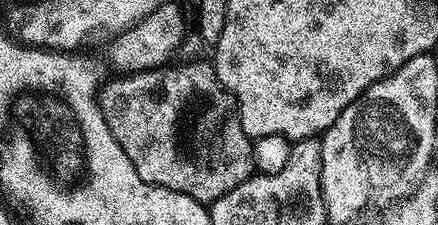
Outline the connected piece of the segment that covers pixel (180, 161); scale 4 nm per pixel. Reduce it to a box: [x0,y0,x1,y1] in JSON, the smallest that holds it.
[100,63,253,206]

